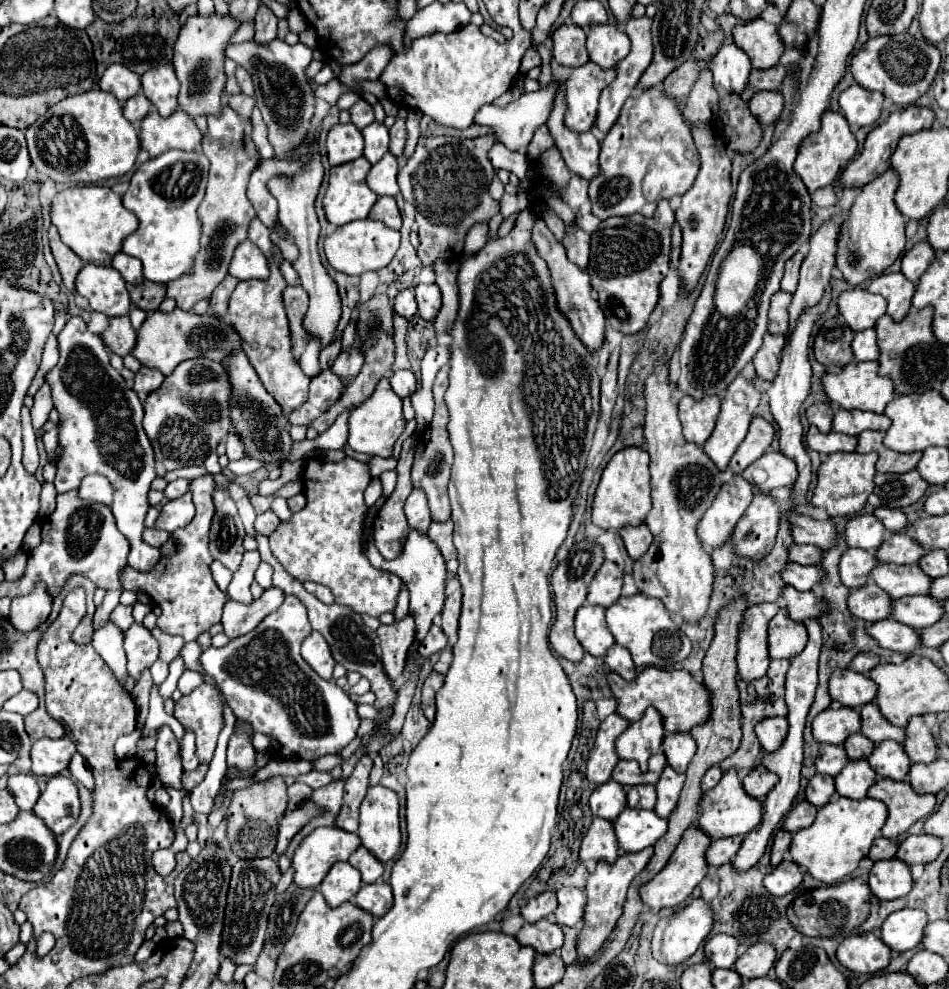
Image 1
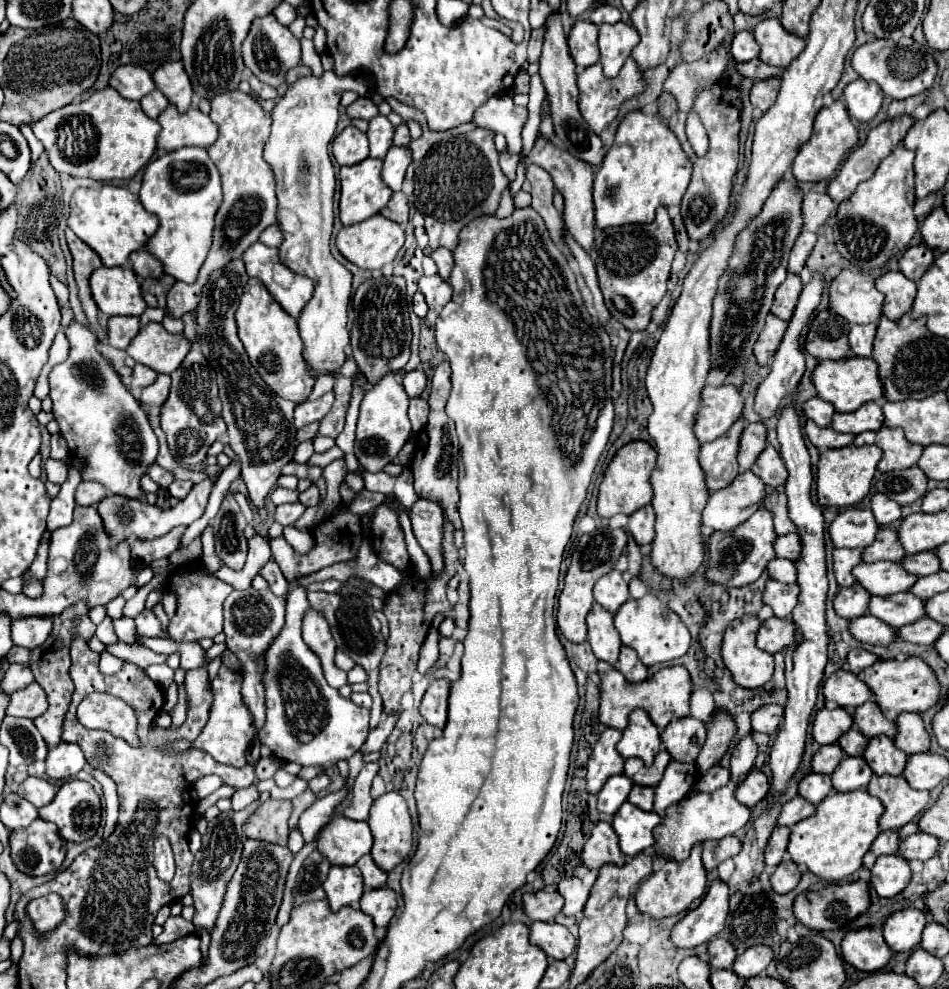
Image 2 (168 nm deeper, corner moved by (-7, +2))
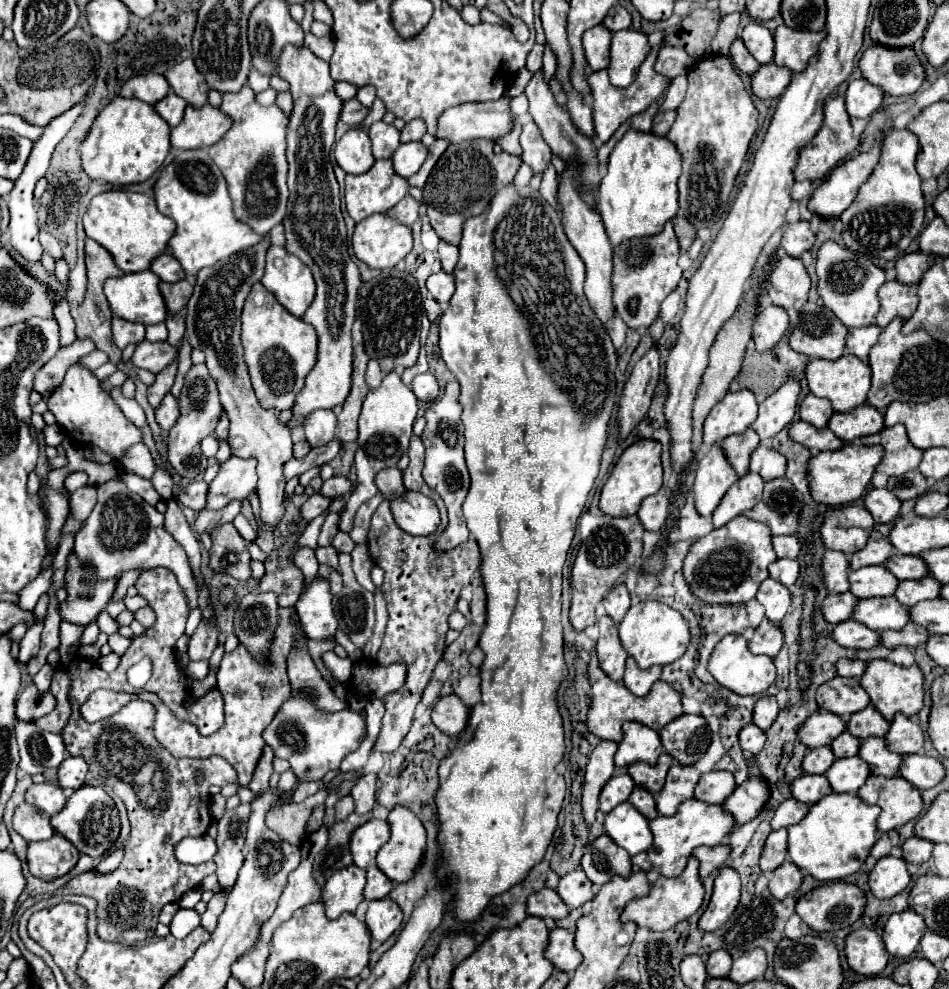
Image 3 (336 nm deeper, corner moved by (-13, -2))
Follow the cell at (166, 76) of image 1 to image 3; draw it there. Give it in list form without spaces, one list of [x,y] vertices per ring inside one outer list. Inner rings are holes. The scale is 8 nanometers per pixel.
[[[192,58],[172,66],[164,76],[172,86],[172,90],[178,96],[182,96],[188,104],[192,104],[194,108],[200,108],[206,104],[210,88],[208,88],[208,82],[204,80],[204,74],[200,74],[198,68],[194,66]]]

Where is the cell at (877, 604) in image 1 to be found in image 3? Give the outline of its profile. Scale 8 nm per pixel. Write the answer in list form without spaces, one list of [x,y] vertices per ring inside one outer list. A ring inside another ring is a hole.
[[[844,592],[844,594],[828,594],[820,606],[824,618],[830,624],[840,624],[844,620],[848,620],[854,612],[854,604],[858,602],[856,596],[852,596],[852,592]]]

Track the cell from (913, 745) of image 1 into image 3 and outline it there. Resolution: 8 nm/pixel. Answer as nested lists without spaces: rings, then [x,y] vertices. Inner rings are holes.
[[[896,714],[888,734],[884,736],[886,748],[898,754],[916,754],[924,746],[924,736],[918,722],[910,722],[904,714]]]

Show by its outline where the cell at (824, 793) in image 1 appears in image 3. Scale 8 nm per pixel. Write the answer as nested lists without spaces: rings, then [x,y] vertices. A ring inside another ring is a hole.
[[[804,774],[804,776],[790,782],[790,794],[792,794],[792,798],[796,798],[804,804],[814,804],[820,798],[832,794],[832,788],[830,788],[826,776]]]

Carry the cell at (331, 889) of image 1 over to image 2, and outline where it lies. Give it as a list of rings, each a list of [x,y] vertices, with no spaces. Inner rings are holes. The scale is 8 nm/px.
[[[332,866],[324,882],[324,890],[330,908],[336,912],[342,906],[350,906],[352,902],[360,900],[364,892],[362,876],[356,866]]]

